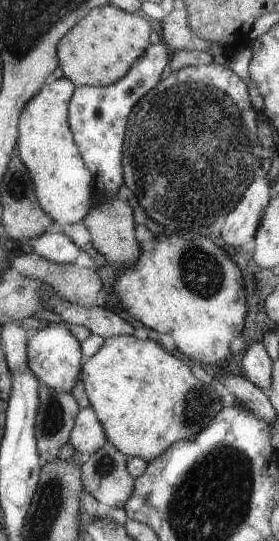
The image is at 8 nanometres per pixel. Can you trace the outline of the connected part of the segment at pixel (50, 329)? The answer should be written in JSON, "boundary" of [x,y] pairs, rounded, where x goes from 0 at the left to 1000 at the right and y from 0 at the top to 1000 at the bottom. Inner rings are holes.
{"boundary":[[[172,597],[168,606],[111,612],[97,627],[97,662],[104,682],[129,691],[147,712],[208,726],[254,728],[294,699],[301,660],[290,656],[290,632],[247,614],[240,603],[226,603],[229,597]]]}

